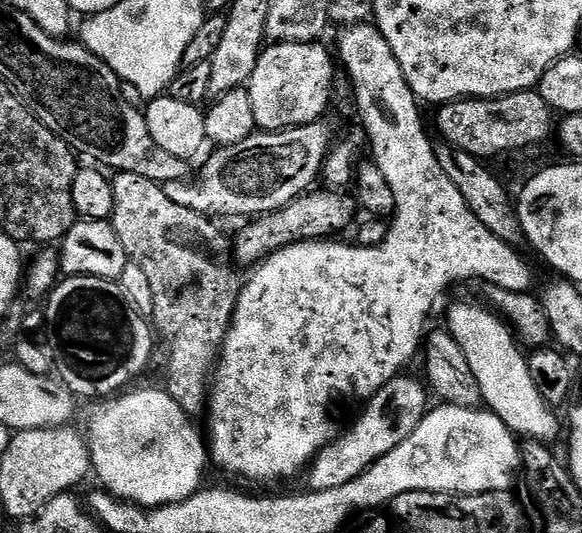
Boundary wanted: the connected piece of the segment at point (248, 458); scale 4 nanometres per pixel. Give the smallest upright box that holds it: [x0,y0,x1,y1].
[207,22,534,482]

